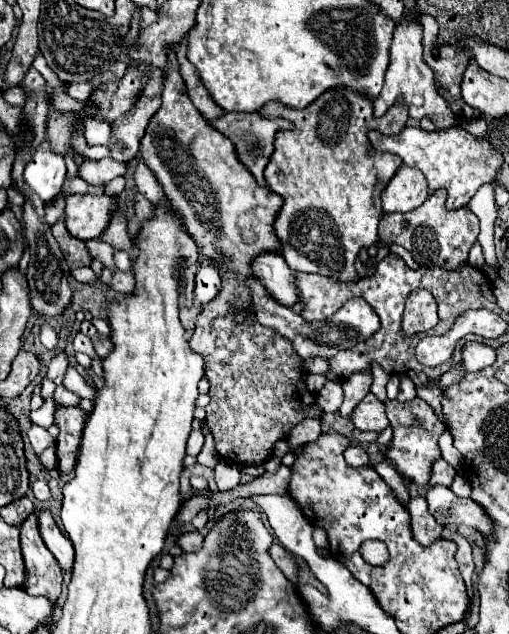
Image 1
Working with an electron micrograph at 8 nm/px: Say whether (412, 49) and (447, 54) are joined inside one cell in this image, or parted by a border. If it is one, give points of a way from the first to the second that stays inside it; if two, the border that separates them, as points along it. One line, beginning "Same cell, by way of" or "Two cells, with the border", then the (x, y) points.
Two cells, with the border (417, 18), (423, 31), (424, 63), (434, 72), (438, 93), (441, 93), (442, 97), (446, 99), (448, 107), (452, 110), (458, 121)

